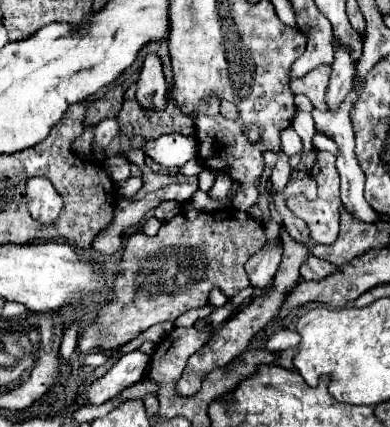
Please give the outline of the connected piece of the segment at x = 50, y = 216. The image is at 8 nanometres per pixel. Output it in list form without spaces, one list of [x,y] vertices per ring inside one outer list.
[[[31,178],[27,182],[27,206],[35,220],[51,224],[59,216],[63,200],[47,178]]]

